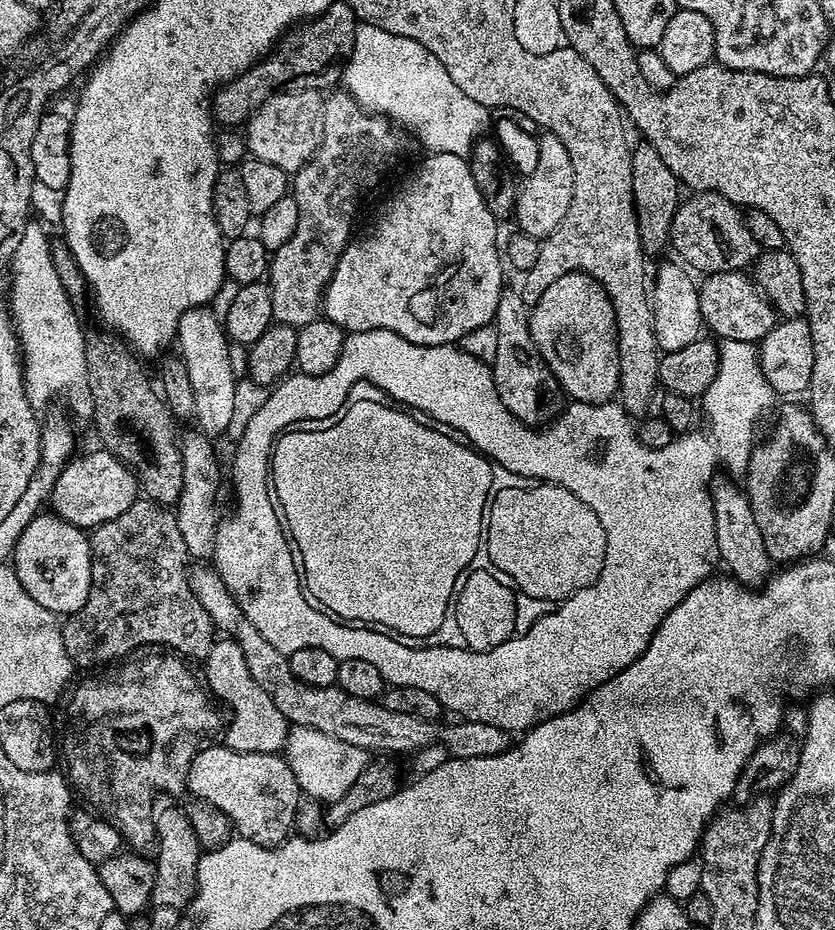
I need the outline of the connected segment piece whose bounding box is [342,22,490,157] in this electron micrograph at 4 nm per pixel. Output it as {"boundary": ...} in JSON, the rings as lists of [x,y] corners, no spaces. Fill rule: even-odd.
{"boundary":[[[362,22],[357,25],[354,50],[351,51],[351,58],[344,65],[342,84],[347,92],[364,108],[365,112],[383,116],[397,125],[405,124],[406,127],[416,130],[417,134],[420,135],[421,142],[428,147],[427,151],[429,153],[445,152],[446,154],[458,154],[459,156],[467,157],[469,152],[472,151],[472,145],[485,135],[484,127],[488,124],[488,116],[490,124],[489,109],[482,107],[478,102],[474,102],[474,98],[462,94],[462,90],[458,90],[458,85],[454,82],[454,78],[450,78],[450,74],[446,74],[446,66],[442,66],[442,62],[438,58],[435,58],[434,54],[430,50],[427,50],[426,46],[422,46],[416,39],[404,38],[402,35],[392,34],[390,31],[382,30],[381,27],[374,26],[373,24]]]}

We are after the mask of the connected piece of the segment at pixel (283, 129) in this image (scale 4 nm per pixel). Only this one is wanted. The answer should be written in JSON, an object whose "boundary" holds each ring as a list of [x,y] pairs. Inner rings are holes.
{"boundary":[[[301,88],[277,92],[246,121],[249,153],[262,162],[271,162],[284,172],[294,174],[316,152],[320,144],[320,115],[325,97],[317,89]]]}

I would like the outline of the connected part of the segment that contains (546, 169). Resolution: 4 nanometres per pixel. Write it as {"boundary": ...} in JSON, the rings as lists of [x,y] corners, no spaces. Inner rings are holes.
{"boundary":[[[544,132],[539,143],[538,166],[523,177],[516,194],[514,221],[519,231],[543,238],[552,234],[562,218],[566,218],[566,210],[570,210],[570,198],[574,198],[574,166],[570,154],[566,154],[566,146],[562,146],[553,132]]]}

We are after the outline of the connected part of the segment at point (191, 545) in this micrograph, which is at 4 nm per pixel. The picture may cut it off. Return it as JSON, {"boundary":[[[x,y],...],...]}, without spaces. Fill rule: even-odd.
{"boundary":[[[201,432],[194,436],[184,436],[180,443],[182,454],[182,494],[176,503],[176,521],[178,530],[182,533],[182,540],[186,544],[191,559],[206,562],[215,557],[217,530],[219,528],[219,515],[216,516],[214,502],[218,490],[218,460],[214,454],[213,441]],[[208,559],[208,560],[206,560]]]}

